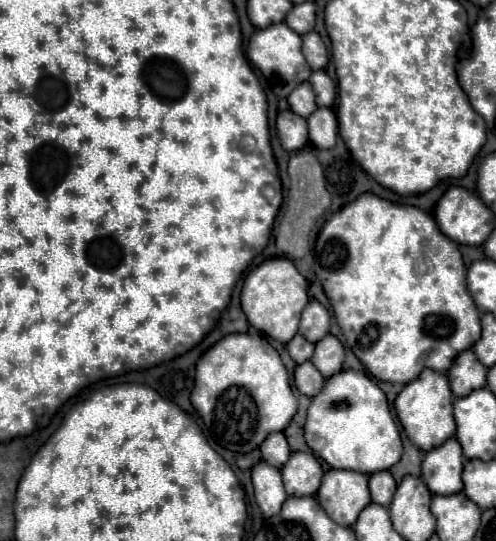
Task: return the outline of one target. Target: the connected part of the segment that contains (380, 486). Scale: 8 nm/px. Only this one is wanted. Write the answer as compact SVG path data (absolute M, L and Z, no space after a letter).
M379 471L377 475L369 477L369 491L371 491L371 501L373 503L389 507L395 489L397 489L397 483L391 477L389 471Z

